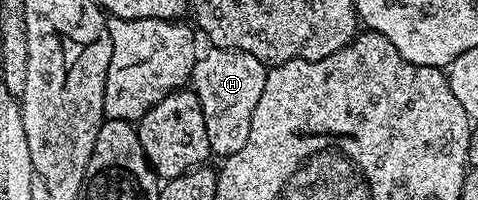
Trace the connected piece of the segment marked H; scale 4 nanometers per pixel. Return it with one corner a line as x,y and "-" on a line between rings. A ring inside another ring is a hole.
213,47
208,51
210,53
202,52
197,58
197,66
193,68
191,88
203,107
203,123
207,123
207,143
210,154
217,156
218,153
218,158
224,159
235,155
235,151
240,151
243,143
247,143
247,134
251,132
251,115
255,115
259,95
263,95
267,66
259,59
255,59
255,55
240,53
238,49

